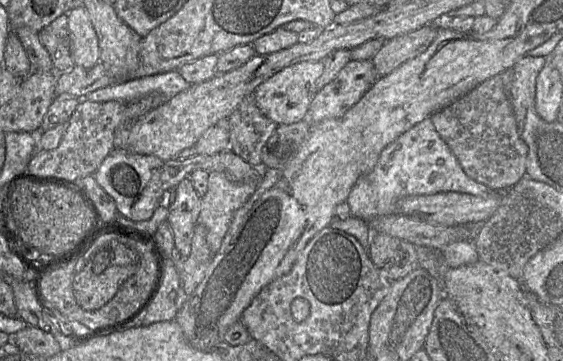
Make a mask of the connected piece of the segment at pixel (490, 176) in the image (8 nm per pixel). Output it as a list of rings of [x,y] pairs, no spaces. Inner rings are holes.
[[[513,67],[482,82],[466,95],[431,116],[437,133],[450,147],[465,173],[491,191],[507,191],[526,176],[528,146],[519,135],[513,108],[508,98],[512,80]]]

